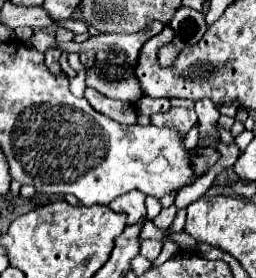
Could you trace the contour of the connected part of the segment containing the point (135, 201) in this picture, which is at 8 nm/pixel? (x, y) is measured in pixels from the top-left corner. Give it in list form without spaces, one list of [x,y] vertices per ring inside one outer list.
[[[132,190],[124,196],[118,196],[116,200],[110,202],[110,208],[116,212],[124,212],[128,216],[128,224],[136,224],[136,220],[146,216],[144,194],[140,190]]]

